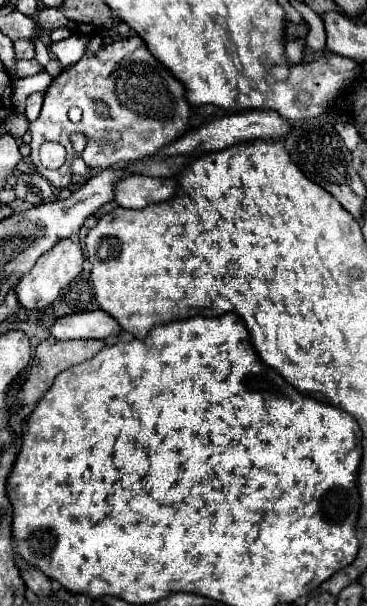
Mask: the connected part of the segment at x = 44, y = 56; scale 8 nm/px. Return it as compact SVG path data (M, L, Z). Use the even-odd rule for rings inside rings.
M32 40L32 42L34 42L34 48L36 48L36 60L40 62L42 68L46 68L46 64L50 60L50 52L48 52L46 44L42 40Z

